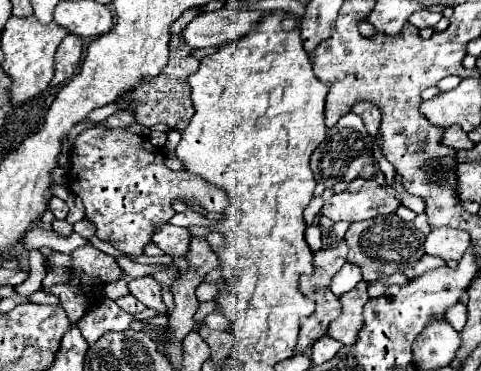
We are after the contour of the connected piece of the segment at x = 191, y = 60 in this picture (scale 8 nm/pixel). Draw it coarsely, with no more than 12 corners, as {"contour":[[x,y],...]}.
{"contour":[[181,35],[169,63],[117,97],[135,121],[183,131],[193,117],[187,79],[217,49],[193,49]]}

